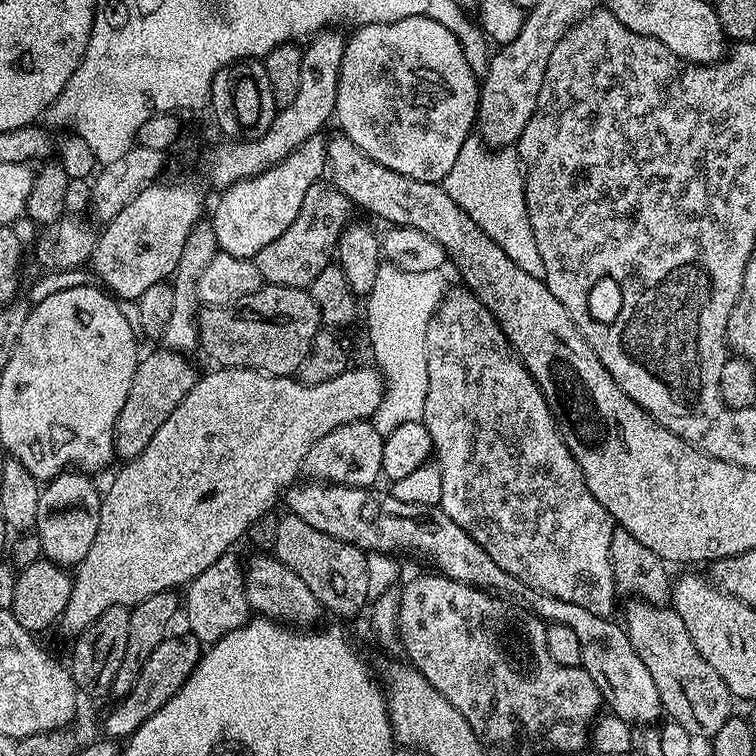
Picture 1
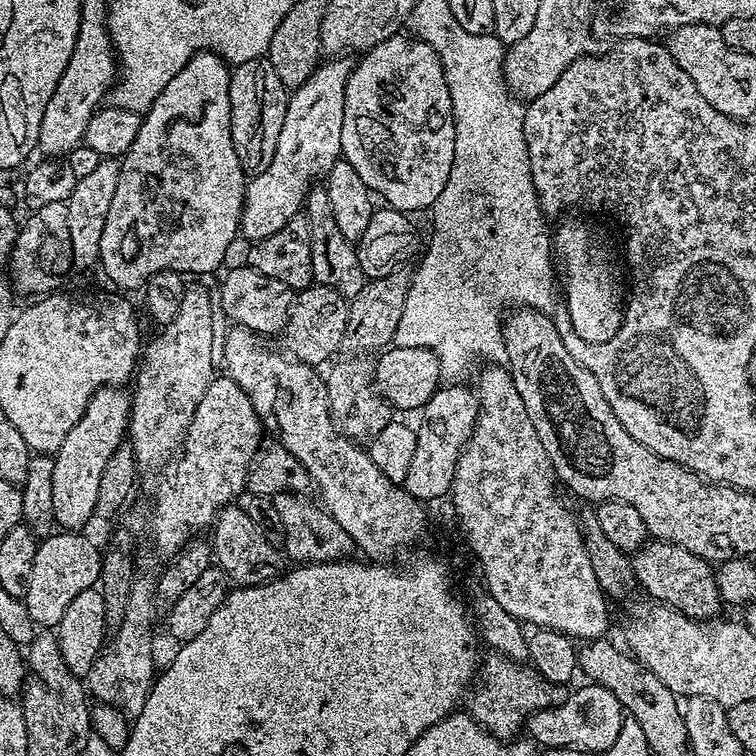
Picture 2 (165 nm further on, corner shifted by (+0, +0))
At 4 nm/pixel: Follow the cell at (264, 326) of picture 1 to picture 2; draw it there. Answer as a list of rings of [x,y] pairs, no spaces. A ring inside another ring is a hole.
[[[313,283],[303,289],[295,297],[292,310],[288,314],[282,333],[285,344],[283,347],[304,364],[327,365],[337,355],[335,352],[342,348],[348,335],[348,305],[346,297],[325,284]]]

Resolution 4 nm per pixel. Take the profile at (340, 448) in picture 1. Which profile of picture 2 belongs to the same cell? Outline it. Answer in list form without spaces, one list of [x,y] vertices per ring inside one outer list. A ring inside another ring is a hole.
[[[360,354],[353,355],[348,359],[352,360],[337,359],[327,369],[329,372],[326,372],[326,383],[328,385],[330,410],[336,427],[344,435],[353,437],[360,442],[371,442],[375,436],[382,434],[382,430],[386,430],[388,424],[393,423],[394,409],[376,391],[373,361]]]

